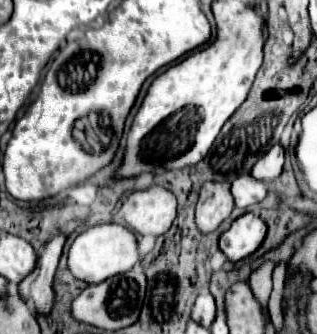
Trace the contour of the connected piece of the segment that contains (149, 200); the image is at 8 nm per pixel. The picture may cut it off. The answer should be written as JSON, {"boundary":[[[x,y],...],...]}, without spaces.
{"boundary":[[[150,186],[132,192],[120,212],[132,232],[160,236],[176,218],[176,196],[164,186]]]}

